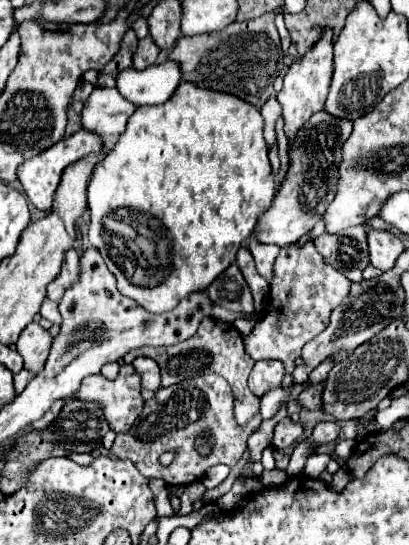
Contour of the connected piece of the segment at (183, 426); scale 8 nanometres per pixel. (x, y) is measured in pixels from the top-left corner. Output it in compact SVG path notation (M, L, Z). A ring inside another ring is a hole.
M204 375L196 379L186 379L172 387L160 387L156 395L144 403L140 417L136 417L136 425L132 425L128 433L116 435L110 453L118 459L130 459L144 477L162 479L172 487L190 485L194 481L200 481L206 469L212 465L236 465L236 461L248 449L248 437L260 427L260 415L254 417L248 425L240 427L234 421L232 407L232 389L220 375ZM198 439L206 439L212 445L212 453L202 455L196 449ZM168 451L176 453L172 465L160 465L160 455Z

